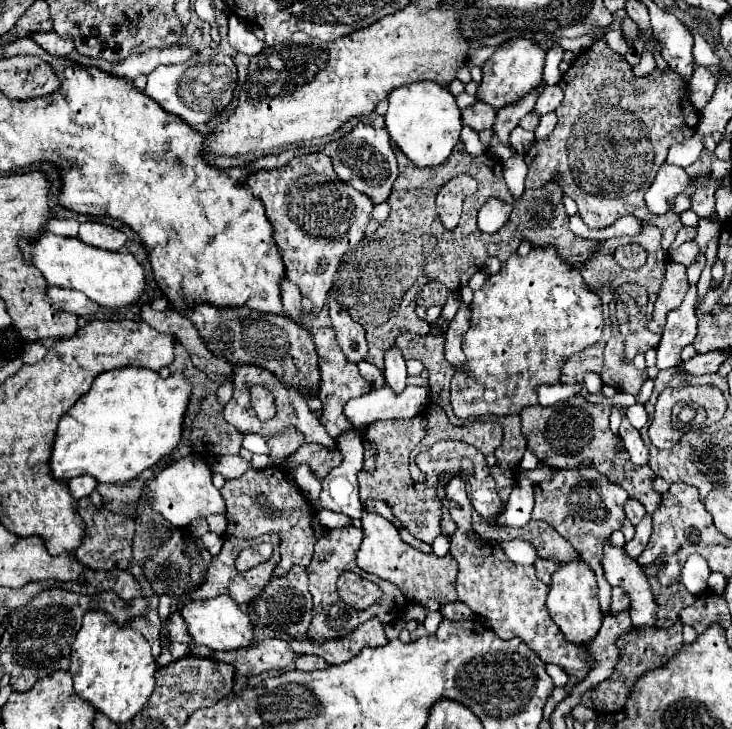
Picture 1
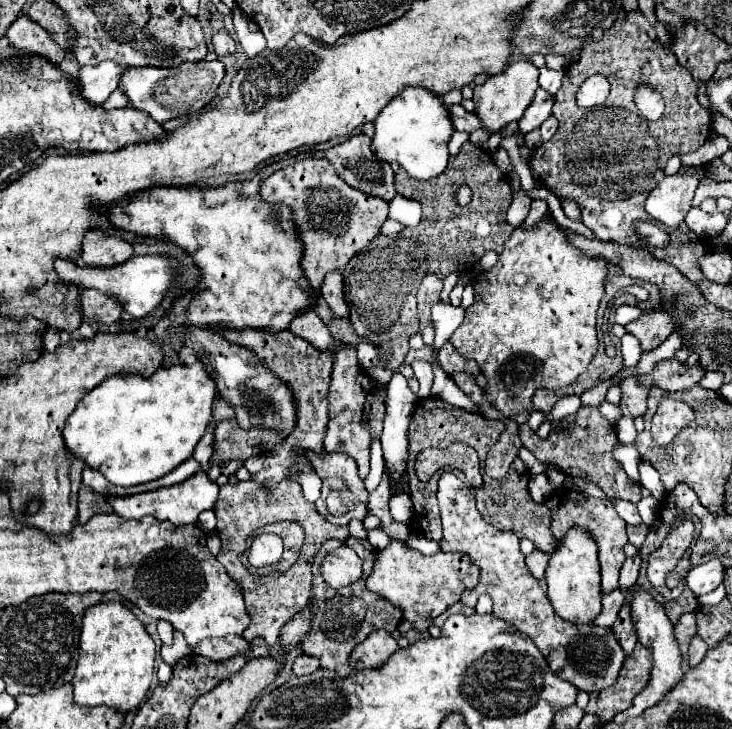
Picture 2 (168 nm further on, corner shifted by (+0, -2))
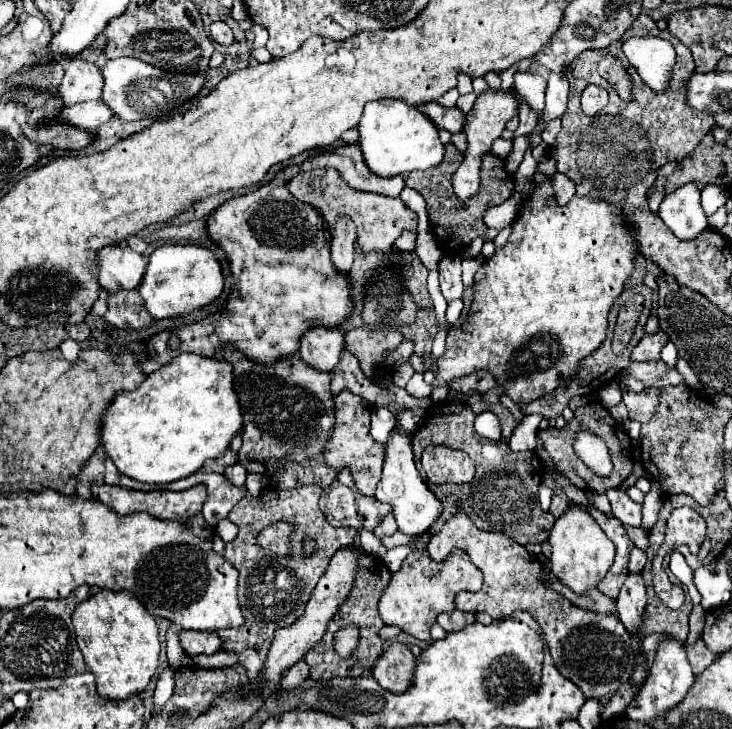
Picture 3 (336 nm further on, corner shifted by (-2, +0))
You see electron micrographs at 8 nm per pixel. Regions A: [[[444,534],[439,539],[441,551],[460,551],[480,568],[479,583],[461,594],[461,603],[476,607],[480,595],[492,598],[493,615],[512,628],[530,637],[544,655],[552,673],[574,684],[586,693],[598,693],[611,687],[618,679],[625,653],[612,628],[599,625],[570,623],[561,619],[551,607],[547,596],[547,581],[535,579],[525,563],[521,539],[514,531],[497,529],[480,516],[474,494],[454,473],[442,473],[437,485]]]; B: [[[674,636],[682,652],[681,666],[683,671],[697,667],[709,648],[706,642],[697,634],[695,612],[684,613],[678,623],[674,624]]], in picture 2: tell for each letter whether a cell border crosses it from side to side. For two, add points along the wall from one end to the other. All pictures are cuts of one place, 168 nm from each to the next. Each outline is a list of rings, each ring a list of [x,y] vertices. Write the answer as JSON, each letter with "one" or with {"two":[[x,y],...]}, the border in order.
{"A":"one","B":{"two":[[697,634],[688,643],[687,659],[689,667]]}}

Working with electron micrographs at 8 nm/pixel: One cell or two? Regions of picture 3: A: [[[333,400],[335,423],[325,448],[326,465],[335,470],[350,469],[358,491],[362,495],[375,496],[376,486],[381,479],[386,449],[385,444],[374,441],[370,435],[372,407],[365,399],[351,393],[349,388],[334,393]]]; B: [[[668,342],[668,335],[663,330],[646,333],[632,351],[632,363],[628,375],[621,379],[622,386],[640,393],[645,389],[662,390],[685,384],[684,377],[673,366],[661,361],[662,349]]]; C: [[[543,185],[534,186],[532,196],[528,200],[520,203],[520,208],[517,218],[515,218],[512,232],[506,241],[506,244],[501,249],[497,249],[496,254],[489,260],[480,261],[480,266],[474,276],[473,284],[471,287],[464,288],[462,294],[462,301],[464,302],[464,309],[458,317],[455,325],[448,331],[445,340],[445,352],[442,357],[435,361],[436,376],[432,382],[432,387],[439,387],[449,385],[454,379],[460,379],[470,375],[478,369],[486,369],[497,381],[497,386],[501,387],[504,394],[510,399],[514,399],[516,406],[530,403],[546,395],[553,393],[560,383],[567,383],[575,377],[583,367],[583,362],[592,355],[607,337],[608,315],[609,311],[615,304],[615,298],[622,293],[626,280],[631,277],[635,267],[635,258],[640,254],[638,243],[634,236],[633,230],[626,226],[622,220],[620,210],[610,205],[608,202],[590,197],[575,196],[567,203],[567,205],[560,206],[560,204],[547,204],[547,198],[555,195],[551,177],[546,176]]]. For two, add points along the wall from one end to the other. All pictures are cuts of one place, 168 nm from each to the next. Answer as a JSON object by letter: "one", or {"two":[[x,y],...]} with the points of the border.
{"A":"one","B":{"two":[[660,360],[646,360],[632,362]]},"C":"one"}

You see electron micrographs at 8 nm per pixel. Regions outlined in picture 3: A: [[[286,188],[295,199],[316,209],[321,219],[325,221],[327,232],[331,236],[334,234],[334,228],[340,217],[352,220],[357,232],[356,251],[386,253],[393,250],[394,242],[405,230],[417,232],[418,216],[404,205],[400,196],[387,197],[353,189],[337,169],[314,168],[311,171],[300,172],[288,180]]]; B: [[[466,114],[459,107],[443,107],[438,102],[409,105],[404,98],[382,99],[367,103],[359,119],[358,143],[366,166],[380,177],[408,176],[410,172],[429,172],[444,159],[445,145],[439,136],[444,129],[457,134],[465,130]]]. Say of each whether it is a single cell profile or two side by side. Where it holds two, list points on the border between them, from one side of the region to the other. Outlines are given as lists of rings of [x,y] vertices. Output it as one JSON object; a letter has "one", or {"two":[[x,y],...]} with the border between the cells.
{"A":"one","B":{"two":[[417,108],[424,112],[439,129]]}}

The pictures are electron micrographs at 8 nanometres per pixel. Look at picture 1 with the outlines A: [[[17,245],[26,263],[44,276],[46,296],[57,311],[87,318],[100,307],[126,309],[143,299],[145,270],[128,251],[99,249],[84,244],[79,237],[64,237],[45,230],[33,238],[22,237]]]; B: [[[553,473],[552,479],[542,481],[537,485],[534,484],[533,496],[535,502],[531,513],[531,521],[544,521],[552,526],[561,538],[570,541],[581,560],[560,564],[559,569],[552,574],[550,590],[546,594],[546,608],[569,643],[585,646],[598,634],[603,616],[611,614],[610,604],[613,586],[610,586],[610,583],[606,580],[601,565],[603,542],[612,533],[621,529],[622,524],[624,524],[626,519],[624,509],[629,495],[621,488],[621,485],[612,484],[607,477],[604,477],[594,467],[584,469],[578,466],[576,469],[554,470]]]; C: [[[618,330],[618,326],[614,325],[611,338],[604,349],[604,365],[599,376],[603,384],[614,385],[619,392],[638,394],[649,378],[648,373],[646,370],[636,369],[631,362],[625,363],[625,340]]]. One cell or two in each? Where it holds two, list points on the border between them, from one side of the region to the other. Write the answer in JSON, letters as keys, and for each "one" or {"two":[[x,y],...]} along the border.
{"A":{"two":[[47,286],[62,286],[79,290],[99,307]]},"B":{"two":[[581,560],[586,563],[595,576],[598,604],[603,615]]},"C":"one"}

